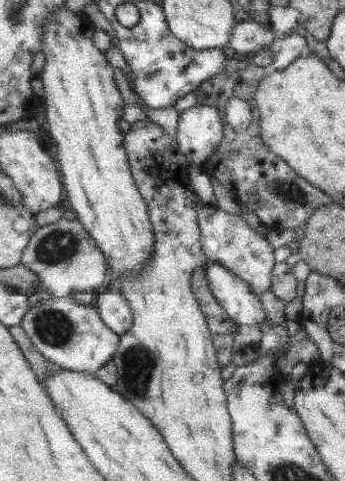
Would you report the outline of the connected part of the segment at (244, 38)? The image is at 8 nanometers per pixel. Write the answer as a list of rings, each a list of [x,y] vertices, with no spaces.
[[[245,20],[235,27],[235,36],[229,45],[236,51],[250,56],[270,45],[274,39],[274,33],[268,27],[255,20]]]

